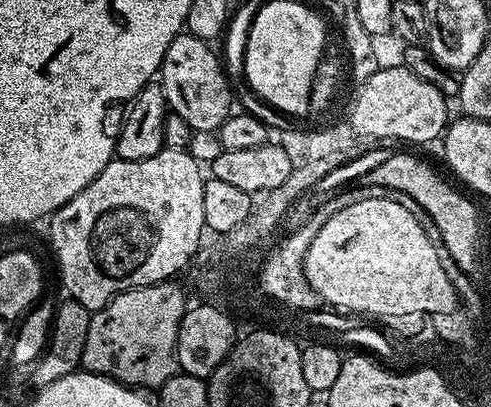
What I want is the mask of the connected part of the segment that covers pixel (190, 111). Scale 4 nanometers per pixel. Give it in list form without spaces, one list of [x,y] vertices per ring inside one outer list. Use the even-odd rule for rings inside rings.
[[[182,32],[171,41],[163,56],[163,64],[158,71],[158,80],[167,98],[169,109],[185,120],[193,131],[219,131],[222,123],[229,117],[234,108],[234,92],[225,74],[219,55],[214,54],[212,46],[194,35]]]

